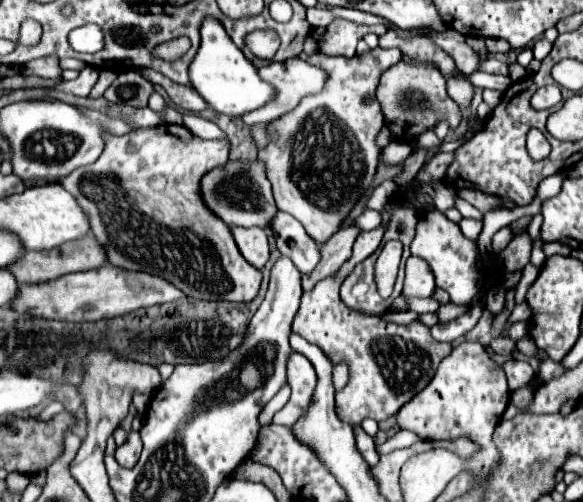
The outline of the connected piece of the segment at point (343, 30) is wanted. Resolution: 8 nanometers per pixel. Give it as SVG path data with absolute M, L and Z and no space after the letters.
M342 18L332 20L332 24L326 28L326 38L324 42L320 42L320 50L324 54L330 56L348 56L352 58L356 54L356 44L358 40L368 34L374 32L378 36L382 36L388 28L384 24L378 26L364 26L364 24L356 24L356 22L344 22Z

